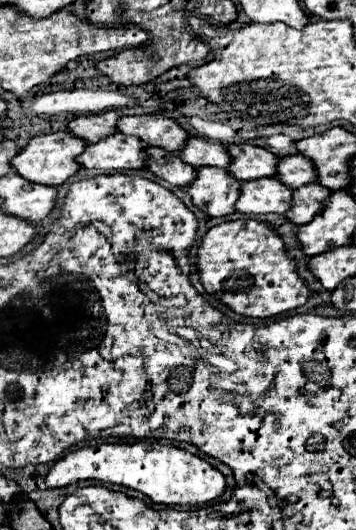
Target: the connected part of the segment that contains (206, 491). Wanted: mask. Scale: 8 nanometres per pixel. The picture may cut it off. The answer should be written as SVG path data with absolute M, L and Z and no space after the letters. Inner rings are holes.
M156 442L86 446L68 452L50 468L46 476L46 484L50 488L64 488L80 480L98 480L98 482L126 486L146 494L154 504L166 504L166 506L174 504L200 506L216 500L224 492L224 476L216 468L212 468L206 460L176 446L164 446Z

